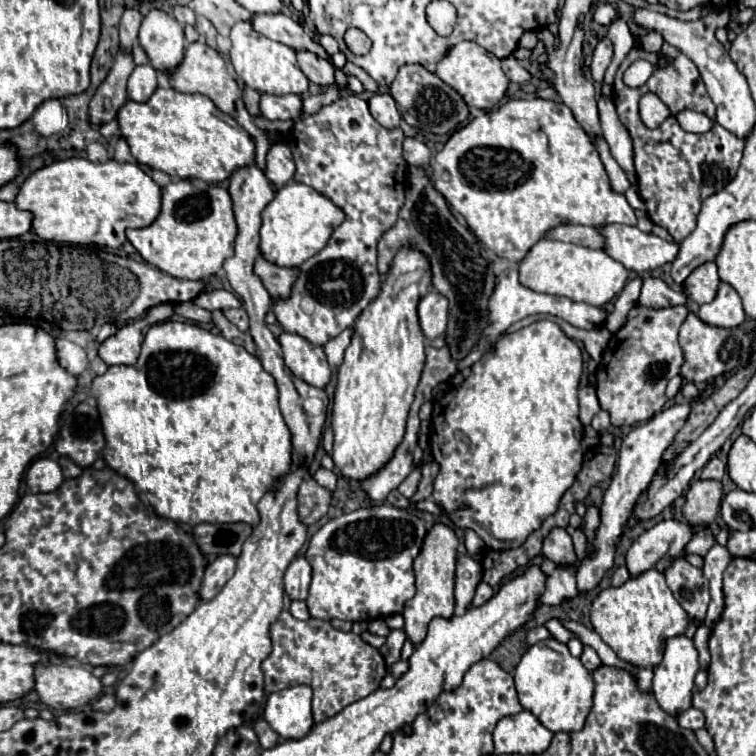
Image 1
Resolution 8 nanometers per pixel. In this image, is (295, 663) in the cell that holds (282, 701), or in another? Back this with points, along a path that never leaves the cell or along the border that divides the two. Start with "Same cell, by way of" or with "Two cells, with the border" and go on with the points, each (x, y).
Two cells, with the border (266, 695), (281, 691), (284, 687), (291, 687), (297, 684), (310, 685), (313, 691), (313, 699), (311, 704), (315, 725)

